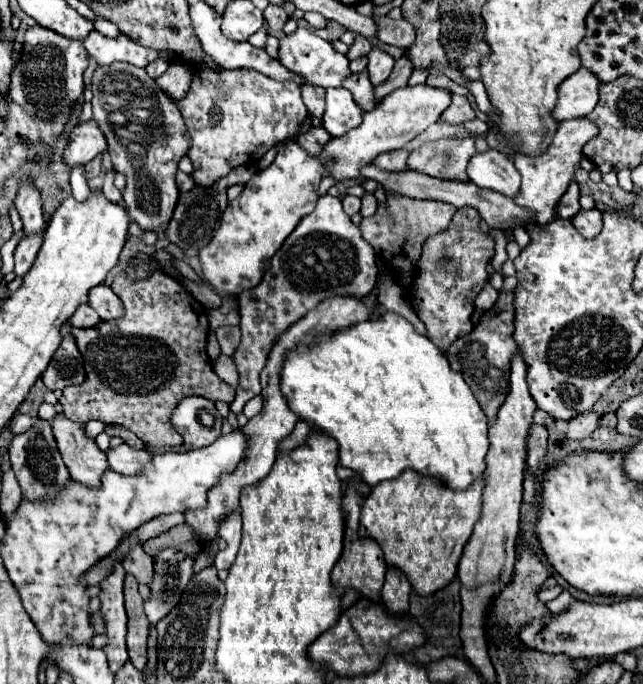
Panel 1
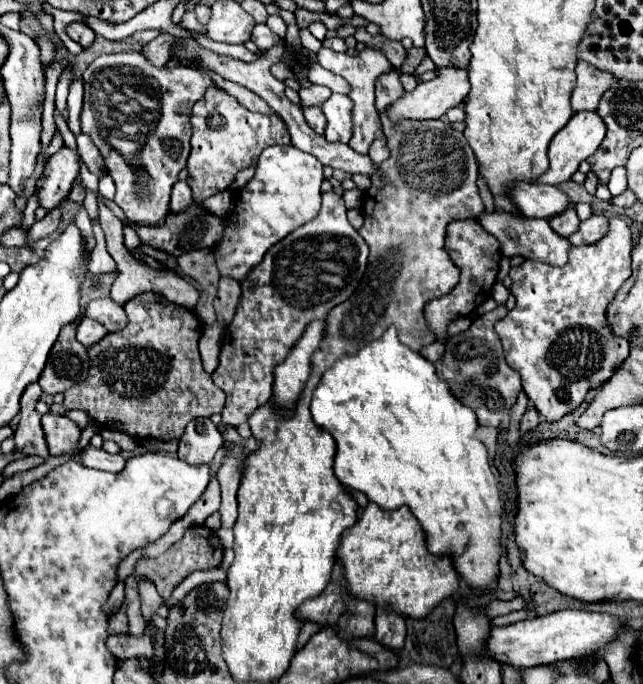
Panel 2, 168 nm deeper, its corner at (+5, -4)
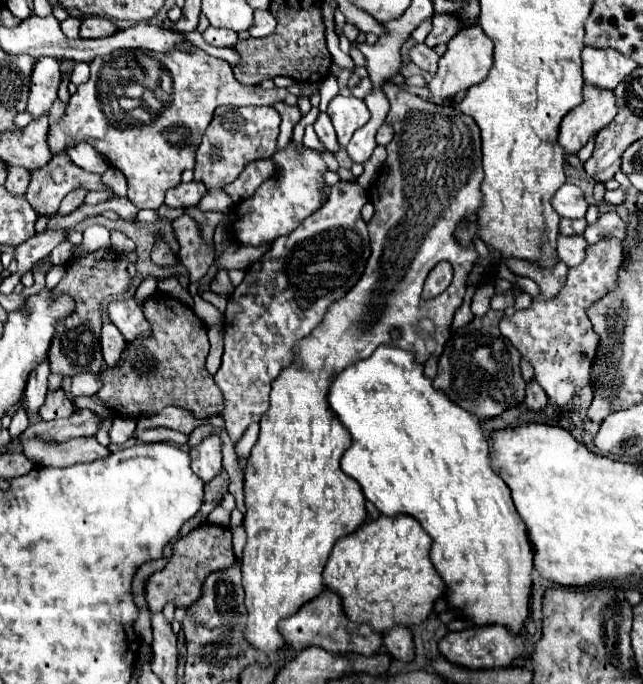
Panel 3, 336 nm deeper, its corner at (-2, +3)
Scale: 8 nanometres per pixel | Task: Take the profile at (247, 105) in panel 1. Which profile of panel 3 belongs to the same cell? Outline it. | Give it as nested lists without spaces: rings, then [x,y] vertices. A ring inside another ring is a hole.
[[[219,107],[213,113],[199,151],[195,155],[195,181],[205,183],[207,189],[223,189],[233,183],[249,161],[269,159],[277,149],[281,117],[273,107]]]

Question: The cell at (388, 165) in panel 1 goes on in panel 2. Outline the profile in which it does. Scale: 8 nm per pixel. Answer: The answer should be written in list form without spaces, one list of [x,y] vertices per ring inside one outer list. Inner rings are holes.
[[[376,136],[376,140],[370,146],[368,156],[372,158],[374,164],[380,164],[380,162],[384,162],[388,158],[388,146],[386,146],[386,138],[384,136]]]

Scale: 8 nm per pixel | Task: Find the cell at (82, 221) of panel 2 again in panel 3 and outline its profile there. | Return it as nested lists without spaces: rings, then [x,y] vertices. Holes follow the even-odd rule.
[[[91,225],[89,229],[83,231],[83,243],[79,247],[75,247],[71,257],[79,257],[91,251],[99,251],[99,249],[109,249],[109,229],[103,225]]]

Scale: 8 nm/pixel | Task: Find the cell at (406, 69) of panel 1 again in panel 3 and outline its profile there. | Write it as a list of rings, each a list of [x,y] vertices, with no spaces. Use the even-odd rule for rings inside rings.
[[[433,15],[433,29],[425,39],[427,47],[435,47],[439,43],[447,43],[459,31],[457,21],[451,15]]]

